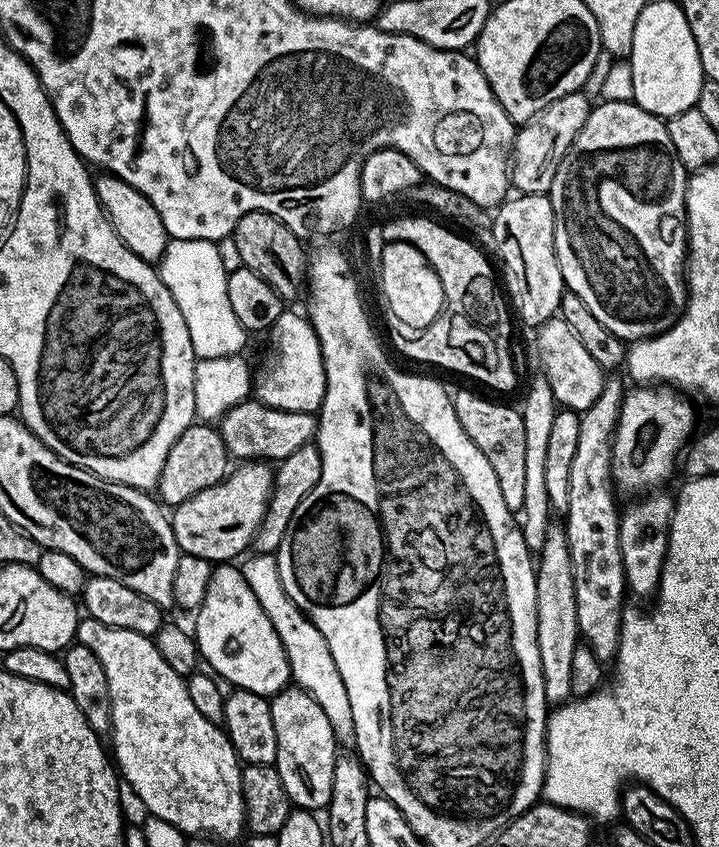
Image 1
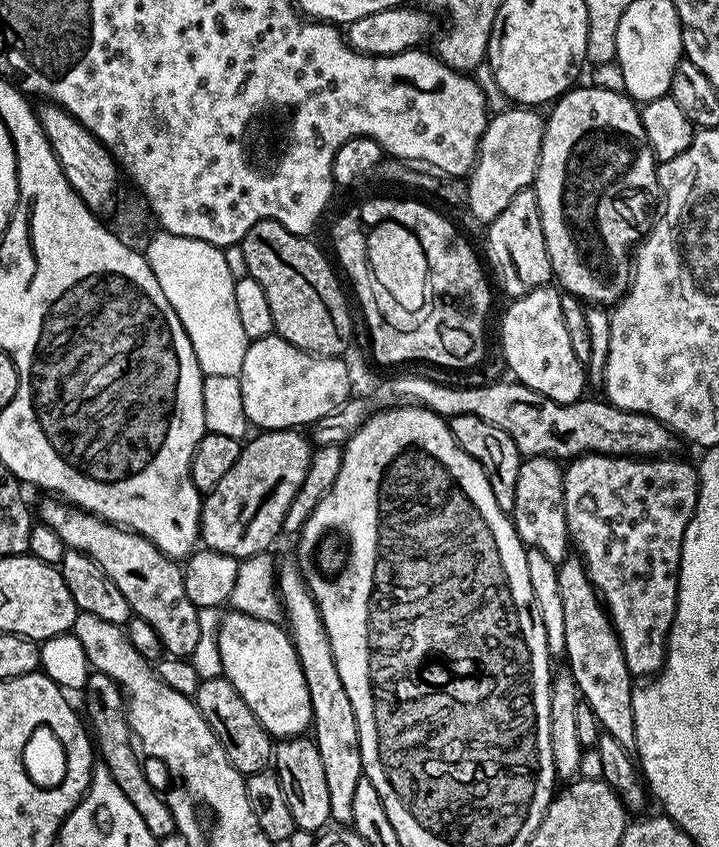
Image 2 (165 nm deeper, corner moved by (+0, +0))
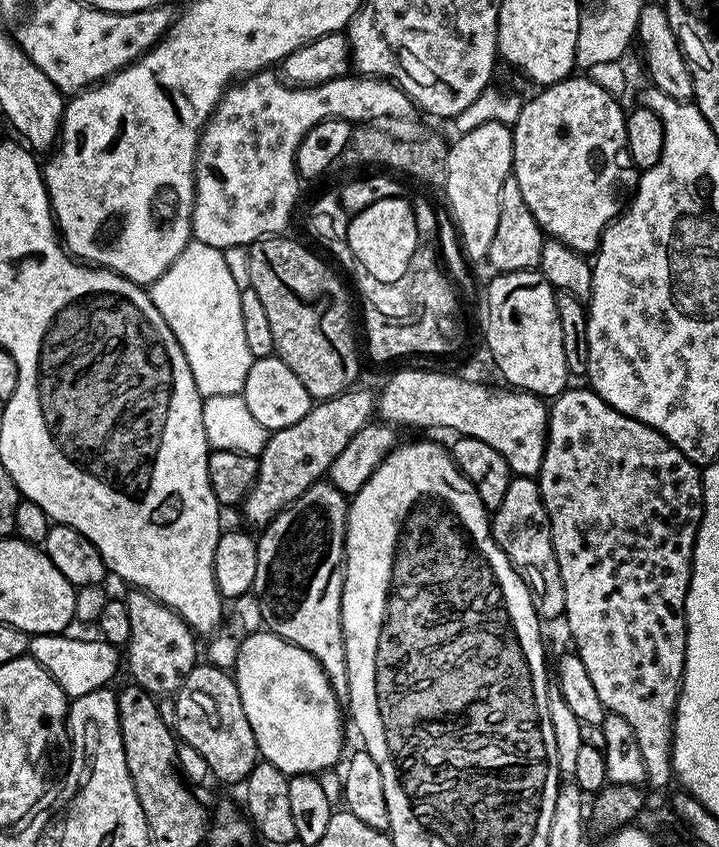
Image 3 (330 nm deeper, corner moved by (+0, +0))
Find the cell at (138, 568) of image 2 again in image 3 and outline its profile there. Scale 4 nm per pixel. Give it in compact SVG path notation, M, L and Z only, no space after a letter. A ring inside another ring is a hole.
M129 591L126 599L130 610L130 638L126 645L126 668L131 683L146 690L150 695L161 698L171 697L182 686L186 674L194 670L197 633L180 617L173 608L167 608L161 600L156 600L147 592Z

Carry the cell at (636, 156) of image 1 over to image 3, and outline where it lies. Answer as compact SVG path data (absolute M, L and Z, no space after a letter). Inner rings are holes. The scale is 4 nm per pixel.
M576 74L567 80L560 80L556 84L549 84L541 87L540 92L533 100L525 99L521 113L512 128L512 137L514 138L514 162L512 163L512 175L518 182L518 190L522 190L522 198L526 198L526 206L530 206L530 214L539 222L540 229L544 231L551 239L561 240L566 246L570 246L575 252L585 254L595 253L600 244L602 234L608 228L608 225L620 215L622 203L620 204L620 192L627 193L635 185L638 179L638 169L632 163L628 153L628 143L626 142L626 112L620 109L621 101L615 96L606 94L602 86L595 84L593 80L588 79L587 75Z

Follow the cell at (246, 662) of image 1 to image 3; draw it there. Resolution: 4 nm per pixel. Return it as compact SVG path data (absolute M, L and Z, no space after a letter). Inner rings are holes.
M253 630L240 641L238 658L234 665L234 679L238 686L238 694L242 698L242 710L246 710L246 718L250 718L250 730L254 730L257 753L259 753L263 759L270 761L274 766L278 766L278 770L282 770L289 778L294 776L307 776L309 774L321 774L320 772L326 771L327 768L334 767L335 764L339 762L340 751L344 748L344 720L340 717L342 704L341 701L337 700L334 690L322 670L322 666L313 656L306 654L306 650L302 650L298 646L286 642L281 636L274 635L273 632Z

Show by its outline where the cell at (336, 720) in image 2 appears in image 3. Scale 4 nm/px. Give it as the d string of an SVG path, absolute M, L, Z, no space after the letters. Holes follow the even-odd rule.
M327 479L311 484L297 500L284 508L259 533L258 574L254 574L252 592L260 607L260 620L267 631L286 642L306 650L320 663L337 700L348 698L348 663L342 630L342 586L344 585L344 539L348 521L349 497L344 496Z

